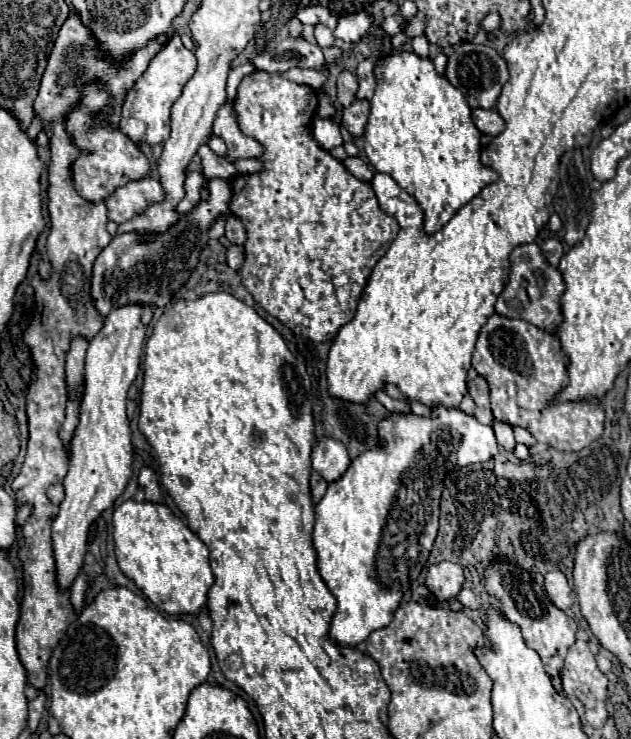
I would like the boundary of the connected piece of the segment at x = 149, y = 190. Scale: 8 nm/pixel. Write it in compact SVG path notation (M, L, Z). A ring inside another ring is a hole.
M142 178L132 180L130 184L124 184L122 188L116 188L108 198L108 216L116 224L128 222L136 214L140 214L146 206L152 202L160 202L164 198L164 190L158 180L154 178Z

